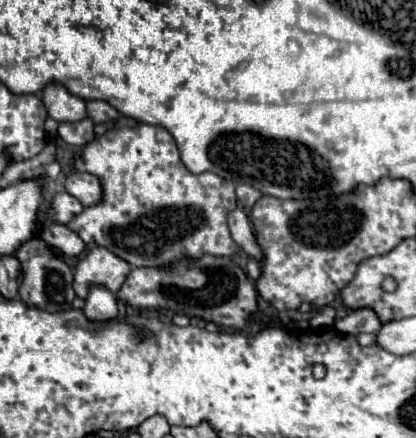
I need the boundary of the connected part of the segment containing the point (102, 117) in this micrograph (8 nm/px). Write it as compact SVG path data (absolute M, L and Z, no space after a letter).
M91 99L91 101L85 101L85 107L87 107L87 115L97 123L103 123L103 121L109 121L109 119L117 117L117 109L113 109L107 101Z

